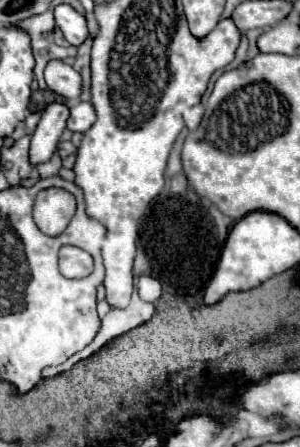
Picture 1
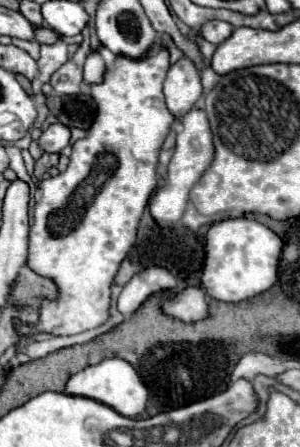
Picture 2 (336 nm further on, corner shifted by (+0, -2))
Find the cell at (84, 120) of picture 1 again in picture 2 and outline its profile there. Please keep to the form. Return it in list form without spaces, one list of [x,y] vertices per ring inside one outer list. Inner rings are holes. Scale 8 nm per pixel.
[[[63,123],[49,125],[43,135],[39,137],[39,145],[45,153],[59,153],[63,147],[67,147],[71,141],[71,129]]]

